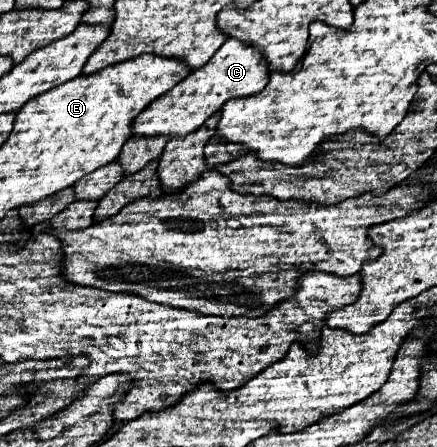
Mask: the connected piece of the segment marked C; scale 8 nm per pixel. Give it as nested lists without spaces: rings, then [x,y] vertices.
[[[228,39],[204,67],[194,69],[184,81],[154,99],[154,103],[136,117],[132,131],[140,137],[184,137],[200,129],[204,121],[210,115],[218,113],[228,99],[262,91],[268,83],[268,75],[268,63],[264,63],[264,55],[260,55],[256,47],[248,47],[248,43],[240,43],[238,39]]]

